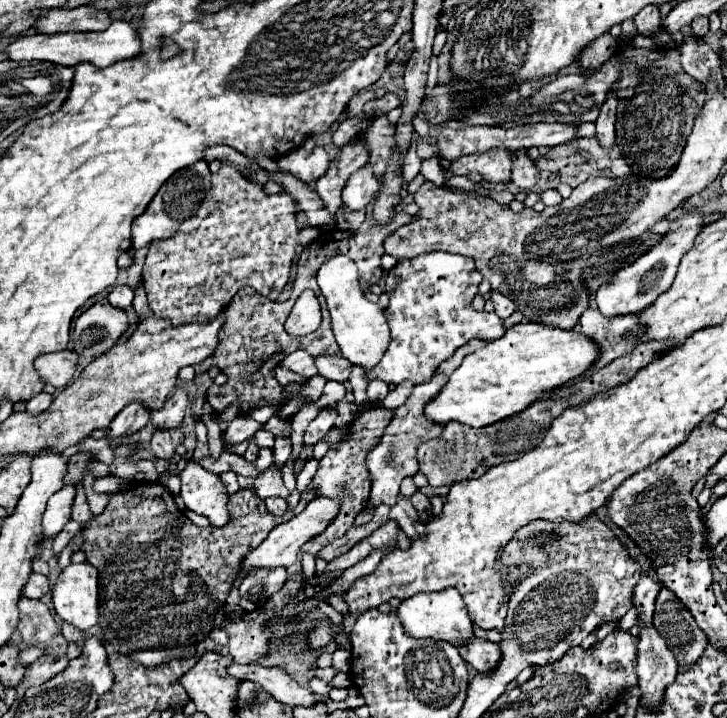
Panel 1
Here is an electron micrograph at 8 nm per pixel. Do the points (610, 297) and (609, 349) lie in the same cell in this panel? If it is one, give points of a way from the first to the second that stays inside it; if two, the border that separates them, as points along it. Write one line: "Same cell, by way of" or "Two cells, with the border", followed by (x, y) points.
Two cells, with the border (592, 301), (594, 301), (595, 304), (597, 304), (597, 308), (606, 317), (639, 314)

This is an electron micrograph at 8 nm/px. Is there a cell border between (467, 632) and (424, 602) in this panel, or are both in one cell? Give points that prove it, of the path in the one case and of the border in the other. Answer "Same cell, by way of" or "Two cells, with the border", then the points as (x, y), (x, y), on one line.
Same cell, by way of (429, 609)

